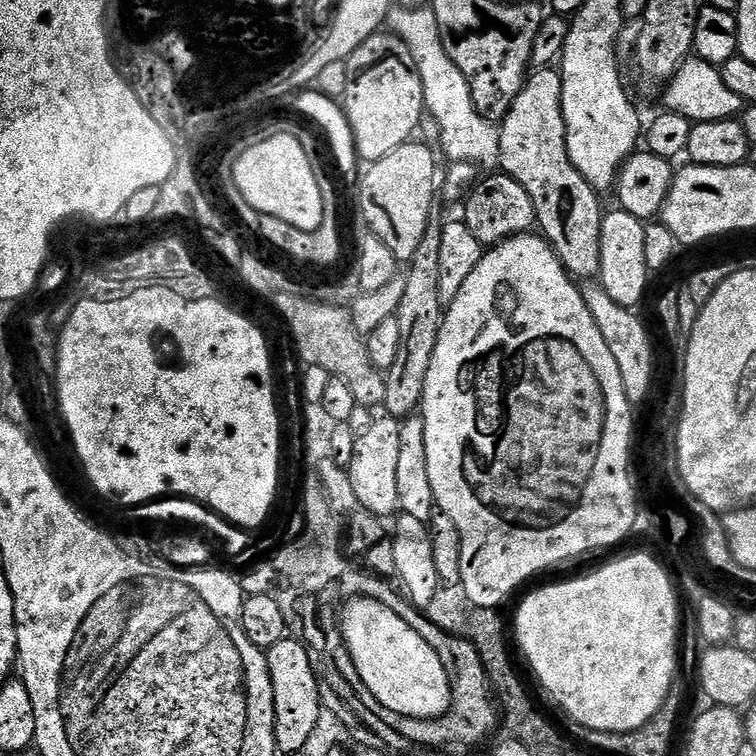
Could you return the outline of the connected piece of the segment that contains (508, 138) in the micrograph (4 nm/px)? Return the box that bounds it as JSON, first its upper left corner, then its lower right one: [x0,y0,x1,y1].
[498,67,604,282]

